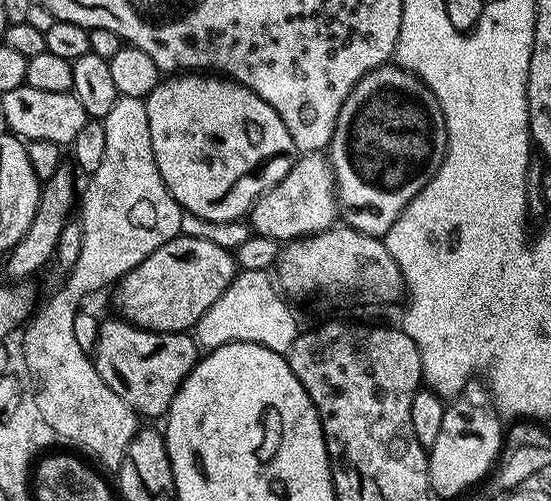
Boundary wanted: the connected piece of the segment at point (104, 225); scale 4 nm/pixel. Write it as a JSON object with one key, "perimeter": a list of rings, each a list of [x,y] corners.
{"perimeter":[[[127,95],[119,96],[116,105],[109,111],[105,119],[102,121],[105,129],[105,155],[104,160],[100,163],[100,168],[92,173],[92,183],[84,191],[84,199],[80,201],[80,211],[82,207],[82,218],[80,218],[80,224],[82,226],[82,243],[81,253],[79,254],[76,264],[71,266],[70,274],[66,283],[43,305],[42,309],[35,312],[35,315],[27,322],[25,326],[24,341],[22,343],[22,349],[24,351],[24,359],[28,363],[27,368],[35,375],[38,384],[42,387],[42,411],[46,415],[46,419],[51,421],[51,425],[55,427],[58,433],[64,433],[68,437],[74,437],[78,439],[78,445],[80,443],[86,443],[88,445],[88,453],[93,456],[97,455],[99,461],[111,471],[116,471],[122,466],[122,462],[125,459],[126,449],[129,443],[134,440],[134,436],[138,434],[140,430],[140,416],[135,411],[132,405],[128,405],[126,401],[119,394],[117,394],[102,377],[99,375],[99,371],[95,362],[91,359],[91,356],[77,344],[75,333],[75,317],[79,315],[80,303],[88,296],[110,286],[113,286],[119,279],[127,275],[132,269],[136,269],[136,265],[140,265],[140,261],[144,261],[146,257],[152,253],[156,253],[156,249],[160,249],[160,245],[164,245],[168,241],[179,238],[184,231],[184,212],[182,206],[175,201],[172,197],[172,193],[164,185],[164,181],[160,177],[160,169],[156,165],[156,157],[152,153],[152,137],[150,136],[150,130],[148,129],[148,109],[146,108],[143,100],[136,97],[128,97]]]}

